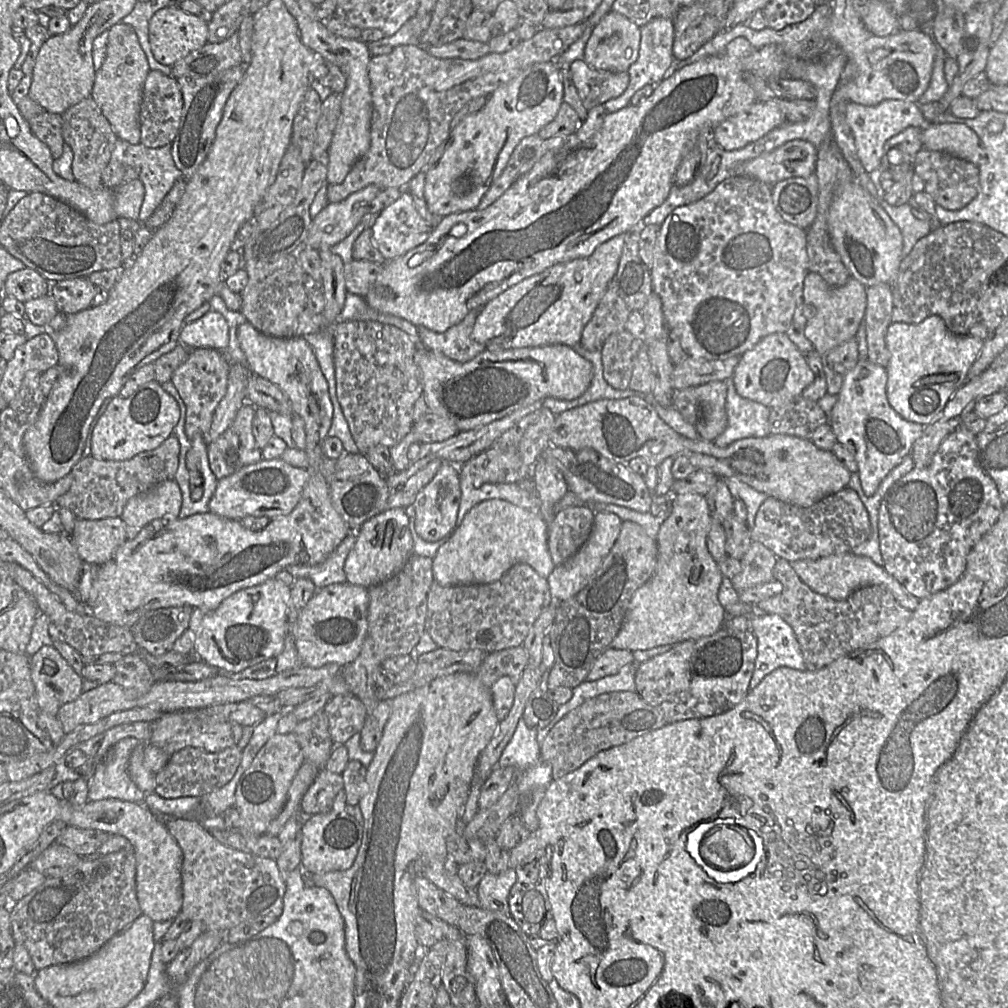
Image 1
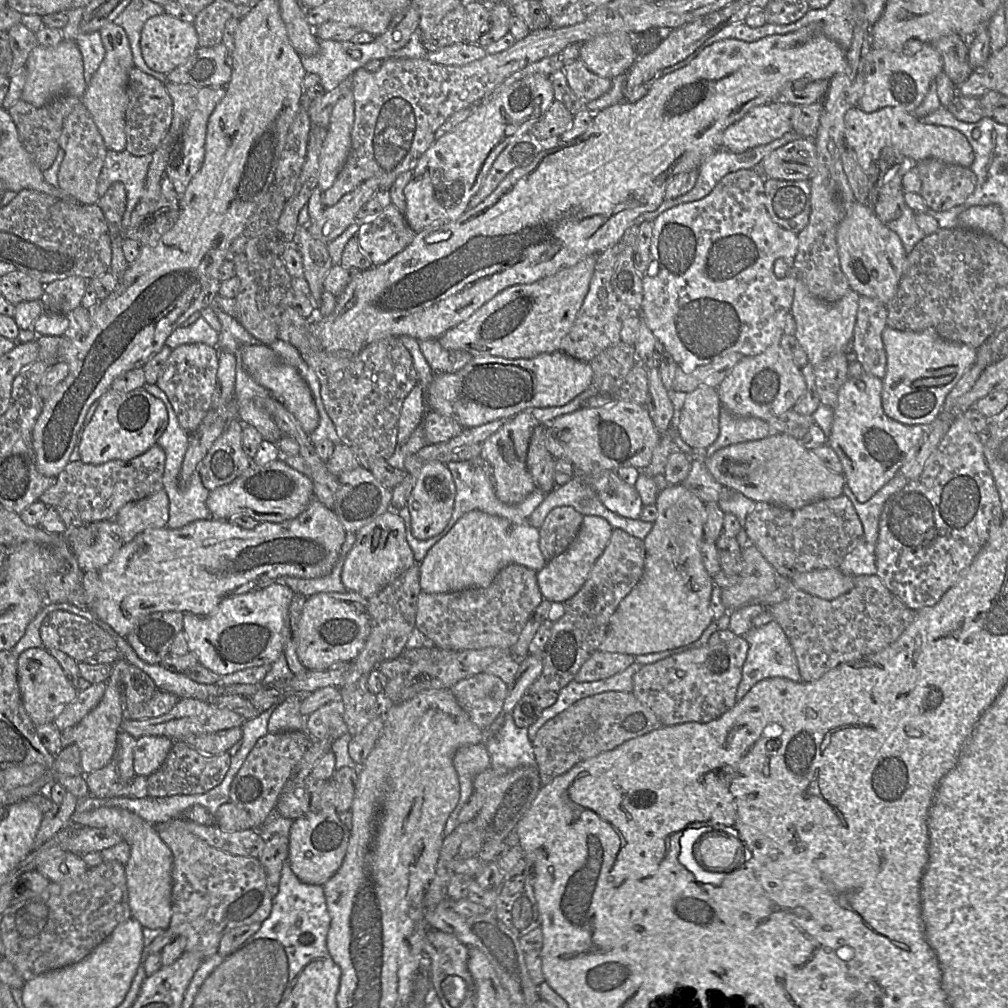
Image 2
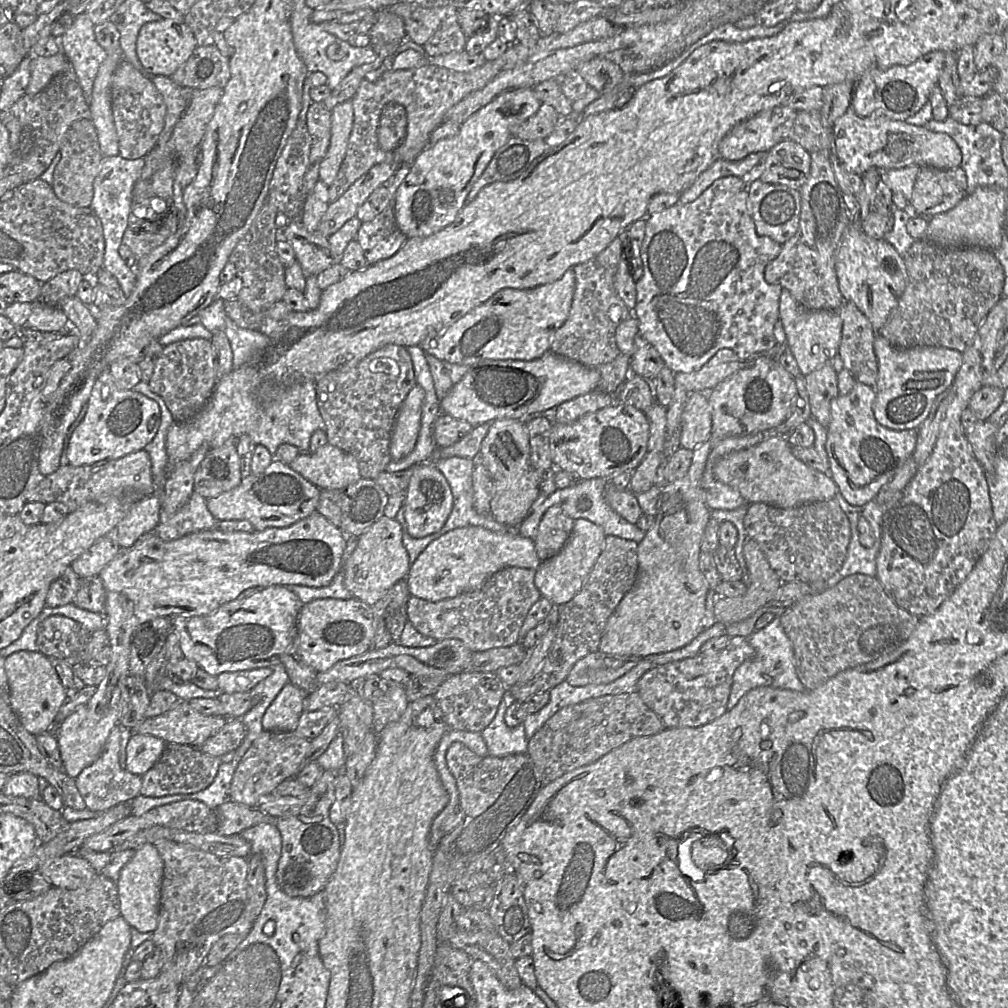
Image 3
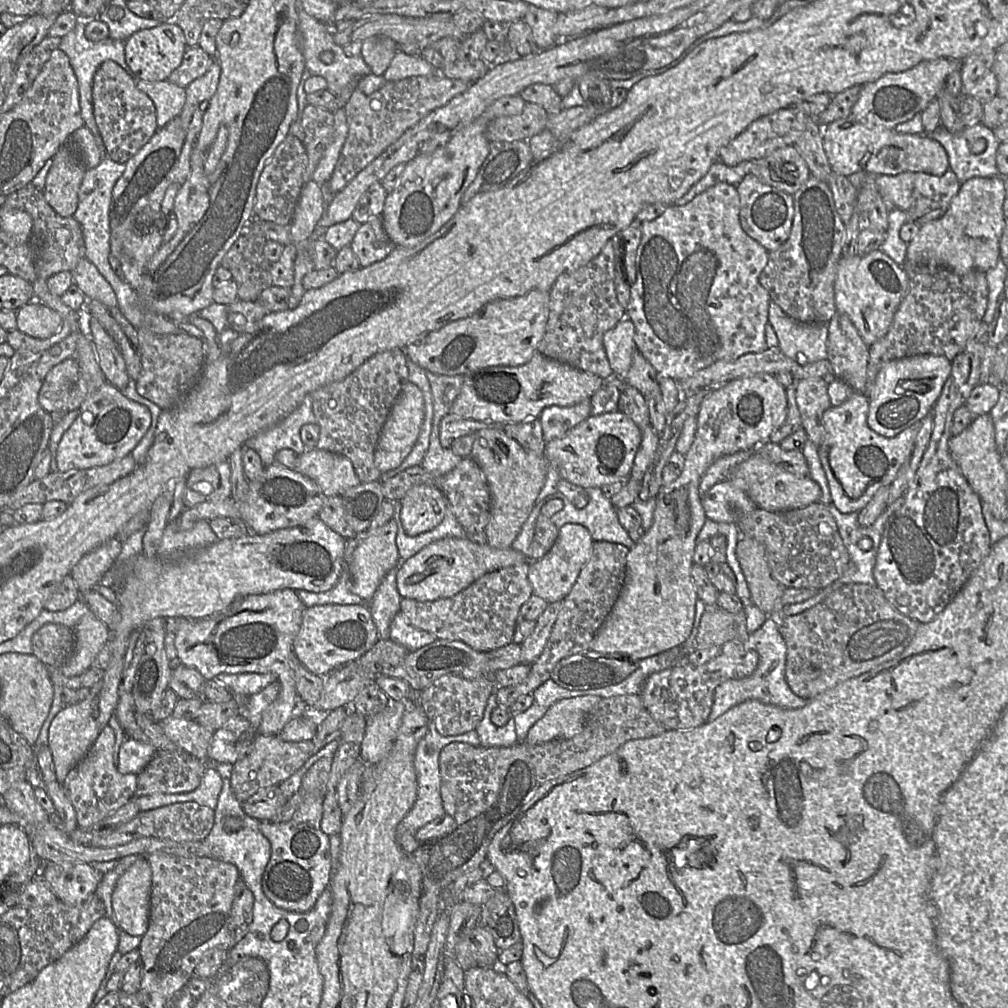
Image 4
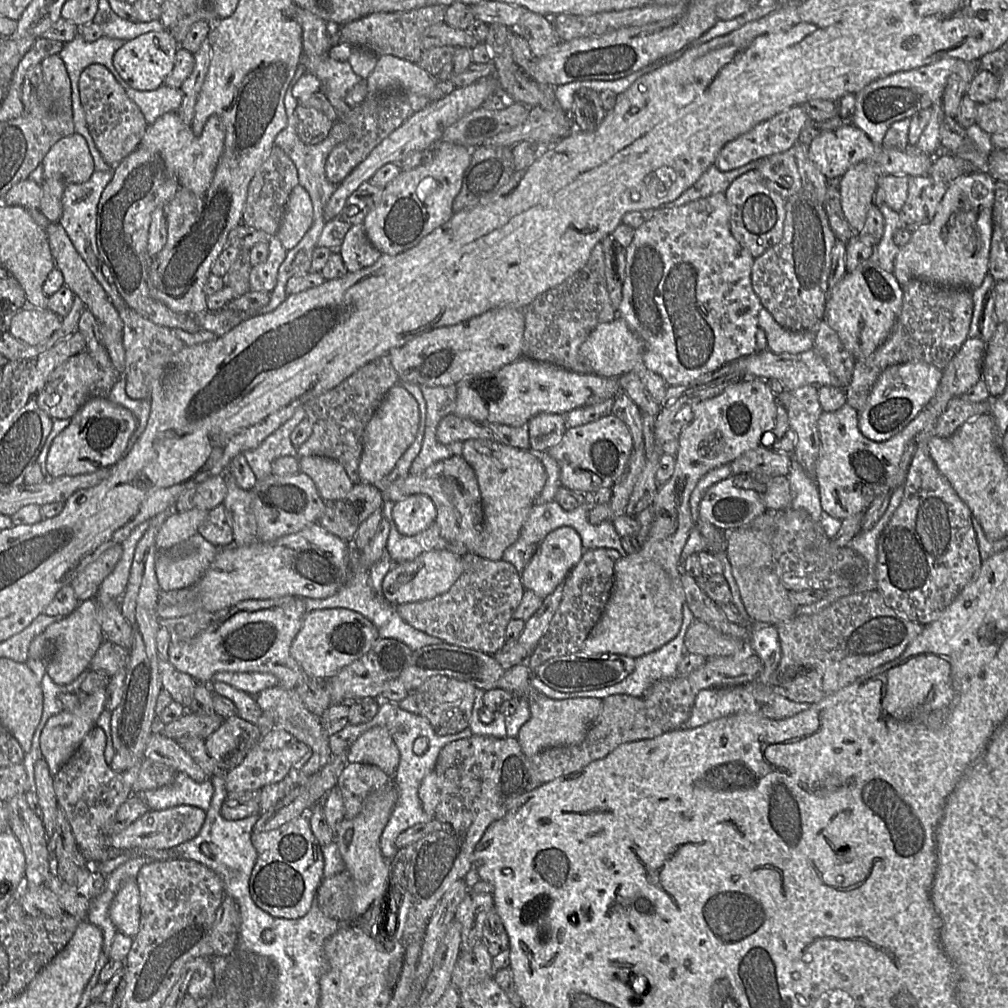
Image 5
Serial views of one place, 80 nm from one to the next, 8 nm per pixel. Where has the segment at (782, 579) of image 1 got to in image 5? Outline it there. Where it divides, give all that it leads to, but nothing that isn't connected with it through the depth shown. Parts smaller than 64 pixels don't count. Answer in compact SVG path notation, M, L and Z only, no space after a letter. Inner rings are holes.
M877 590L841 597L818 613L795 615L777 626L781 659L771 676L773 690L795 702L816 704L883 664L899 657L925 625L897 613Z

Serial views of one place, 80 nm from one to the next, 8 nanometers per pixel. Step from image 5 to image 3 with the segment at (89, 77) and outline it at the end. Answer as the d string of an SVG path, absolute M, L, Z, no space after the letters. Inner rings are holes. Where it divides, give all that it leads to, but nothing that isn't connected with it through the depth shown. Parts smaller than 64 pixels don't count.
M123 60L113 74L111 97L119 155L130 160L145 157L157 145L165 126L167 109L162 95L148 76Z

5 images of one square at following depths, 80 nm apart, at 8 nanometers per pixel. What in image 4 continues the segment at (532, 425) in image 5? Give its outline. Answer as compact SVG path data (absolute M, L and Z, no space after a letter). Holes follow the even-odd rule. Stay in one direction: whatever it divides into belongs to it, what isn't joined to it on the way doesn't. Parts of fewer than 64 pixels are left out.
M590 398L569 407L550 406L545 408L538 416L545 442L548 443L554 439L561 438L589 417L590 412Z

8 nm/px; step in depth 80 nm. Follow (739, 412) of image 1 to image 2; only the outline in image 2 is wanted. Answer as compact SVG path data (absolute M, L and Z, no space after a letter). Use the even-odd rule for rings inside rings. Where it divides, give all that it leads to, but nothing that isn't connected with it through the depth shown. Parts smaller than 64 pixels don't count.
M721 409L719 420L720 432L716 440L705 450L705 455L732 444L755 441L769 435L768 424L756 417L743 417Z

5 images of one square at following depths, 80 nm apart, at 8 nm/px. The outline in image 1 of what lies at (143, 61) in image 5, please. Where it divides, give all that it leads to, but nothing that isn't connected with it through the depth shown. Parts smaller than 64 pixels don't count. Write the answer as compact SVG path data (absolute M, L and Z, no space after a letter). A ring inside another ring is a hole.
M173 3L157 11L149 22L149 43L154 58L161 64L173 66L191 52L207 43L208 21L181 9Z

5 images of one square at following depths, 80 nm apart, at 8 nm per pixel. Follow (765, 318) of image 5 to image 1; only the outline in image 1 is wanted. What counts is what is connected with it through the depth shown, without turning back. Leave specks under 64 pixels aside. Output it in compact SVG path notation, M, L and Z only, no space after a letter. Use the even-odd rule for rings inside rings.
M809 272L804 279L803 303L813 306L813 315L807 320L804 335L822 357L856 335L866 310L867 288L852 277L845 285L832 287L819 274Z

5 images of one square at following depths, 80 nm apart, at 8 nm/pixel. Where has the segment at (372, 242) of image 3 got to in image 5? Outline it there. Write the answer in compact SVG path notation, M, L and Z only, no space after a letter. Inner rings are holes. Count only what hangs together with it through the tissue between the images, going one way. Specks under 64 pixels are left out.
M362 224L348 230L338 252L348 273L373 265L382 255L367 238Z

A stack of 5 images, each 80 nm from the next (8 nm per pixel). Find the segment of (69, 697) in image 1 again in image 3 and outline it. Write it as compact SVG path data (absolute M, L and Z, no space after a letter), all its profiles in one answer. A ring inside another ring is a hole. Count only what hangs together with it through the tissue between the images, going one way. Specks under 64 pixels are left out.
M18 651L5 657L5 671L10 687L10 705L21 724L34 736L46 732L60 708L68 701L65 688L51 660L39 651Z

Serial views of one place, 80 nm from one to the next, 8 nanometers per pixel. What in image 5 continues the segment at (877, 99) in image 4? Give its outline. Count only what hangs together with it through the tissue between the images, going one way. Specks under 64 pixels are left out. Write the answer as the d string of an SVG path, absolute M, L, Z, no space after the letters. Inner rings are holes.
M944 58L919 68L877 79L855 94L852 124L861 129L875 145L881 145L891 124L933 106L941 97L950 75L958 74L964 81L969 82L977 70L976 62Z

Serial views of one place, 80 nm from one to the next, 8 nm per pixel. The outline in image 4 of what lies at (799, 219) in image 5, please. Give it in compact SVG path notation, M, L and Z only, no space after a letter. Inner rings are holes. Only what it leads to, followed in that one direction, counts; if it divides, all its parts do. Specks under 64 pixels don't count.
M811 175L793 195L794 215L788 239L769 253L767 265L759 276L760 284L768 291L771 301L777 304L791 319L799 323L825 323L837 312L834 297L836 270L842 258L845 224L835 207L829 184Z

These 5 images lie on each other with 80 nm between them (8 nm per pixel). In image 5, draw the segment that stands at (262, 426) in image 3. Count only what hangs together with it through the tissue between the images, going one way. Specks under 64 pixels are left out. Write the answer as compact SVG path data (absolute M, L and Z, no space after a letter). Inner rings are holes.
M298 407L294 414L265 438L258 447L244 452L244 456L257 480L262 480L271 474L272 463L277 458L282 456L298 457L297 447L292 444L290 435L305 418L304 407Z

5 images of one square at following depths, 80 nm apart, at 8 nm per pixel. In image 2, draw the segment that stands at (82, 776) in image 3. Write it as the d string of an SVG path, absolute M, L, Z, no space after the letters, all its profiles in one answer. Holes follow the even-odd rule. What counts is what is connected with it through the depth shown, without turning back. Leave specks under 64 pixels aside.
M115 755L103 768L85 774L88 796L98 799L114 797L144 798L147 796L146 777L135 776L130 782L123 782L118 774Z

